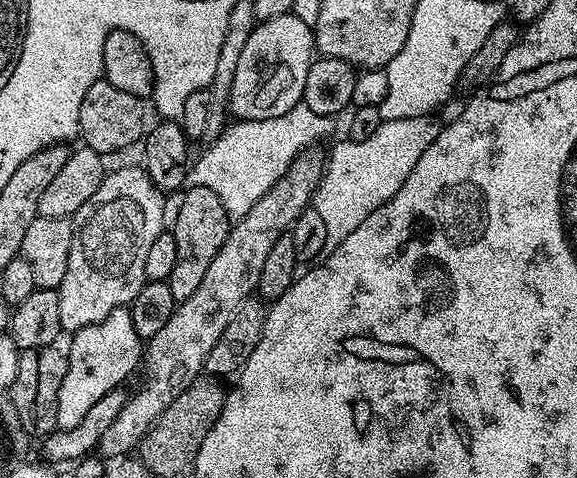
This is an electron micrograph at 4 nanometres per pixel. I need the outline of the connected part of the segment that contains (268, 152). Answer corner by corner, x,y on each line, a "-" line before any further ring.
299,102
289,113
268,119
241,119
232,122
218,139
208,142
203,156
187,172
187,183
193,187
213,189
225,205
228,219
238,221
285,177
289,165
302,151
316,146
331,131
332,116
313,113

